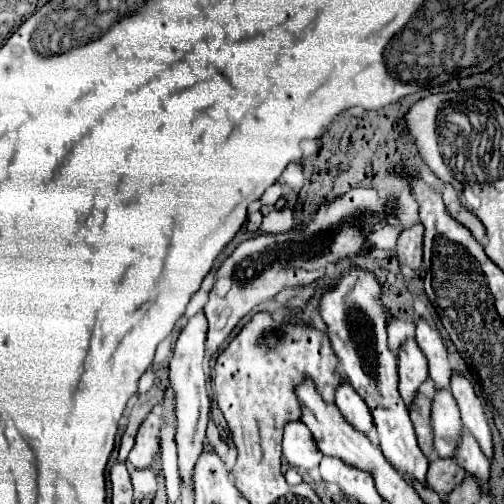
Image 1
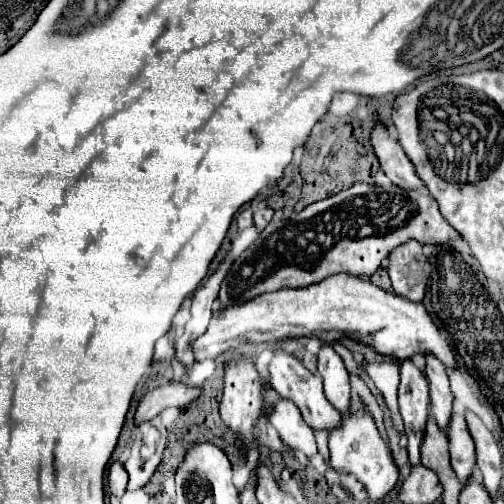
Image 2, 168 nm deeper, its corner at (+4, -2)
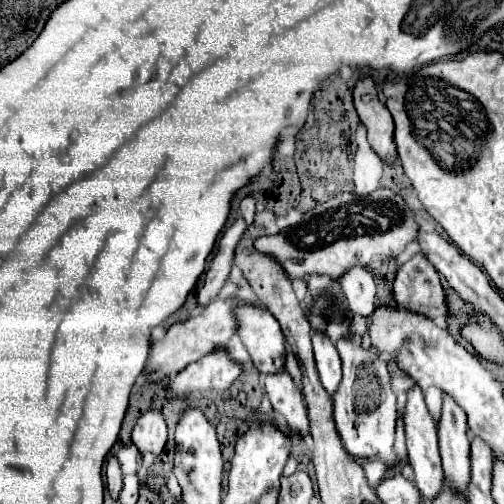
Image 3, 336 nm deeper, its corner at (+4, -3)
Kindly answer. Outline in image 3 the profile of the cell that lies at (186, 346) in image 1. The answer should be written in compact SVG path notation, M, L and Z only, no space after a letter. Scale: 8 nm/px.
M238 217L236 223L224 231L224 235L222 235L222 239L220 239L220 243L218 243L218 253L216 253L216 257L212 259L210 269L206 271L204 287L198 291L198 305L200 305L200 307L206 307L206 305L220 293L222 283L226 281L226 277L228 277L228 273L230 273L236 245L238 245L242 233L246 231L244 227L246 227L246 223Z

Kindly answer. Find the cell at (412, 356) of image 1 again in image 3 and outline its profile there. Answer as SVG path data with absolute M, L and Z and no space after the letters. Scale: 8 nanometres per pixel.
M414 385L408 395L406 395L406 407L404 407L404 425L406 425L406 447L408 447L408 461L414 471L414 481L420 493L426 499L432 499L442 485L444 473L442 473L442 463L438 455L438 439L436 439L436 423L424 403L424 393L418 385Z

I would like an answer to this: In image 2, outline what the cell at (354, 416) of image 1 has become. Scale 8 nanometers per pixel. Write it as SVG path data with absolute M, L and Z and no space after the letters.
M324 344L318 352L318 372L324 380L324 392L330 404L338 412L350 410L350 374L330 344Z

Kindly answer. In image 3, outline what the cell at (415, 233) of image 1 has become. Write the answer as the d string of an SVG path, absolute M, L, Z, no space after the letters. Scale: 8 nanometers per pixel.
M422 253L400 265L394 279L394 301L398 307L418 311L428 319L446 319L448 309L440 277Z

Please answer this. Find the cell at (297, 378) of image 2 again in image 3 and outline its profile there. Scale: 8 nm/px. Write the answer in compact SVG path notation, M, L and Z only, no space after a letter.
M240 307L238 309L238 321L242 327L238 327L238 337L246 345L256 369L264 375L276 375L286 367L286 347L284 347L284 335L278 327L278 321L270 315L270 311L256 311L256 307Z

